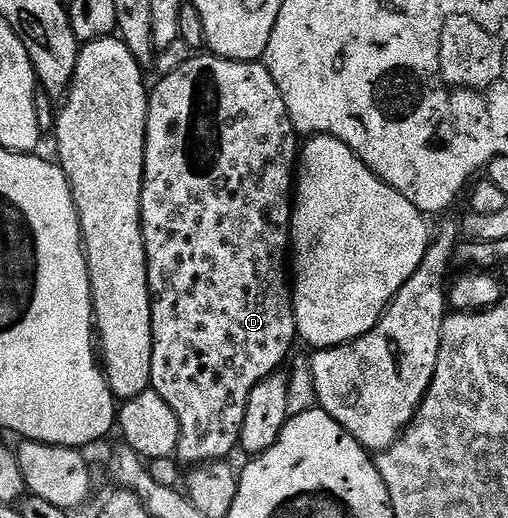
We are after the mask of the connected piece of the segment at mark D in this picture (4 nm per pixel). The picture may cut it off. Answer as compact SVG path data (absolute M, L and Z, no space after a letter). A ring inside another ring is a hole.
M214 54L192 55L185 66L173 70L173 74L162 77L159 85L152 87L147 102L147 149L145 150L145 170L143 171L143 189L141 190L141 222L145 238L145 254L147 255L147 277L151 291L151 313L153 314L153 370L151 371L151 388L162 392L179 418L179 451L178 459L187 466L198 466L204 462L214 462L230 457L231 451L236 451L241 434L241 426L245 422L245 406L249 406L249 394L257 382L266 376L271 376L284 367L283 359L291 352L291 347L297 344L297 329L295 326L295 301L293 299L293 284L289 279L289 249L291 247L291 209L293 207L293 189L297 175L297 157L301 151L301 140L295 131L289 110L285 106L285 98L281 98L281 90L277 90L277 82L273 82L273 74L269 74L266 63L252 62L246 64L240 60L226 60Z

